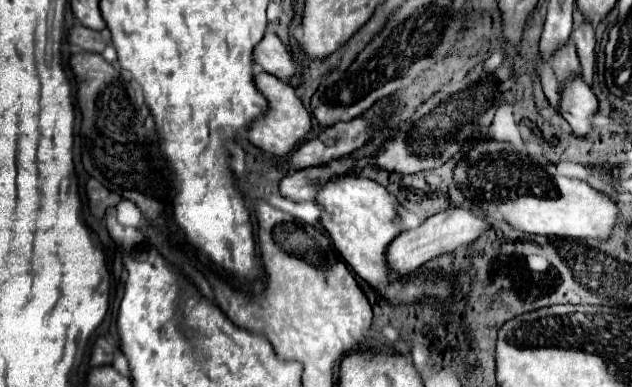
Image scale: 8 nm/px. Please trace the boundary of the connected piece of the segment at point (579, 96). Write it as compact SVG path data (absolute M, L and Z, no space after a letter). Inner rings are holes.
M578 77L578 81L570 81L566 89L562 89L562 117L570 123L572 131L580 137L590 131L590 117L598 111L598 101L592 89Z

